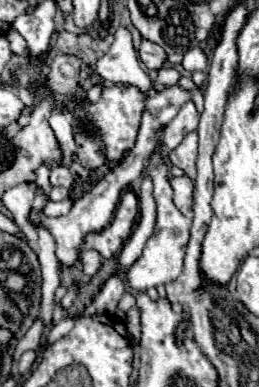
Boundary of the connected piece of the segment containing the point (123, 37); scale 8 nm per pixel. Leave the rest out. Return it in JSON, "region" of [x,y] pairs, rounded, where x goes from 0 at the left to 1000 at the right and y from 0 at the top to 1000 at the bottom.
{"region":[[[486,67],[448,72],[425,129],[378,155],[363,181],[402,207],[432,207],[440,217],[494,217],[494,222],[533,227],[556,248],[571,248],[587,227],[571,191],[541,176],[525,129],[510,119],[510,88]]]}

